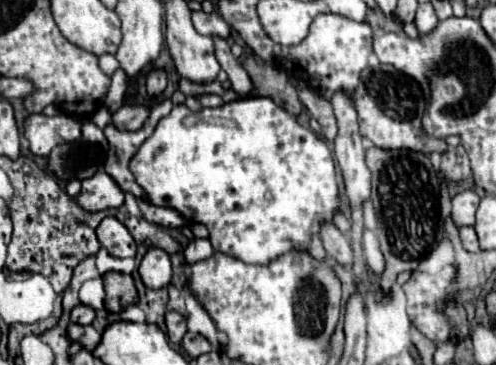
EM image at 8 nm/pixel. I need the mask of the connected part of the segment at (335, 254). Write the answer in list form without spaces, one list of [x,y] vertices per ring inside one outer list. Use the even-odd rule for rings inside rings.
[[[323,224],[319,236],[321,236],[323,246],[327,250],[327,256],[331,260],[335,260],[341,266],[351,266],[353,264],[351,242],[333,224]]]

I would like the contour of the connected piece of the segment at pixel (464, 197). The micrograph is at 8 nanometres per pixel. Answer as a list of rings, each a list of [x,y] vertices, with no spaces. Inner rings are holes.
[[[463,190],[451,200],[451,220],[455,226],[473,226],[475,212],[479,206],[479,196],[473,190]]]

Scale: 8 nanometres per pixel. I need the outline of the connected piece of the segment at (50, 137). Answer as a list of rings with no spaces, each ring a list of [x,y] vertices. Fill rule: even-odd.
[[[31,114],[23,122],[23,136],[35,156],[47,156],[57,144],[81,138],[81,124],[67,114],[49,118],[45,114]]]

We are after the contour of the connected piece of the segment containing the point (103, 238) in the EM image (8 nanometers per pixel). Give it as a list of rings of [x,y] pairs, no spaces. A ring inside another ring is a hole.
[[[107,216],[101,220],[101,224],[97,226],[97,238],[99,244],[117,258],[127,258],[127,256],[135,256],[135,240],[129,234],[129,230],[113,216]]]

